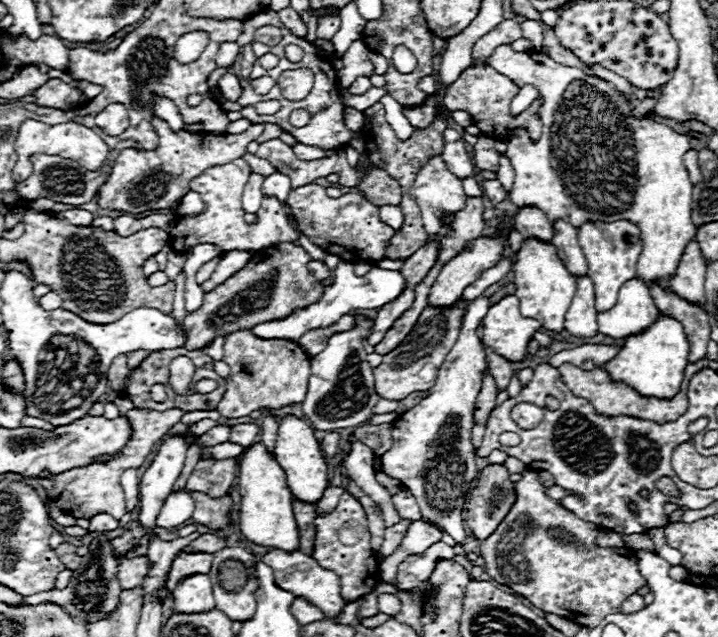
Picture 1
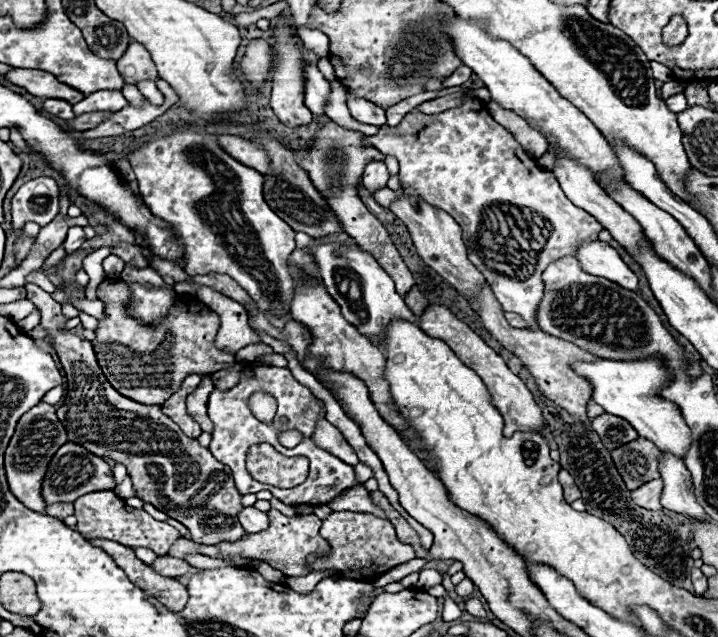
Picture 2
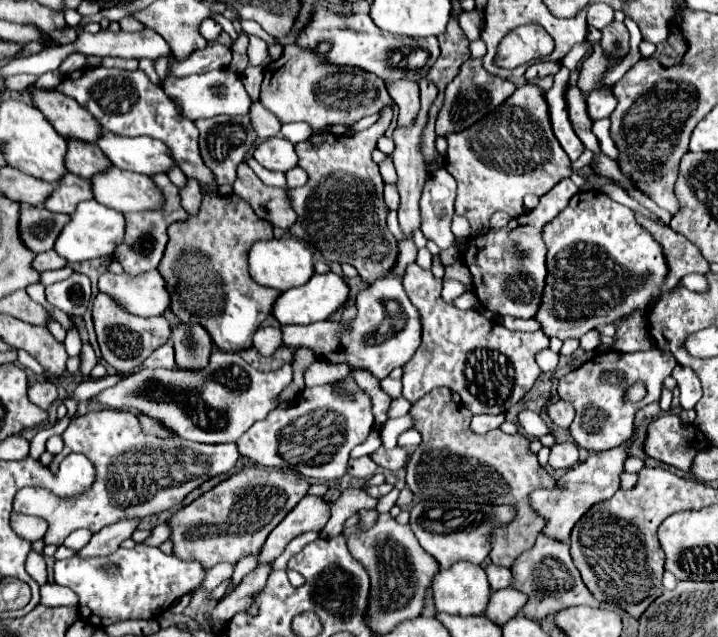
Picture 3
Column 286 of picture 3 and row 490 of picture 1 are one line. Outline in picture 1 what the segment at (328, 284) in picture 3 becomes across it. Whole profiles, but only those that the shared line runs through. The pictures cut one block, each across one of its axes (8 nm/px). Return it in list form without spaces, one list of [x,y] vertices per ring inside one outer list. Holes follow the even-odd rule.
[[[286,416],[278,428],[274,454],[276,454],[280,468],[286,472],[286,484],[290,486],[292,498],[298,498],[308,504],[316,504],[328,486],[328,464],[320,448],[320,442],[314,436],[314,430],[306,422],[294,416]]]

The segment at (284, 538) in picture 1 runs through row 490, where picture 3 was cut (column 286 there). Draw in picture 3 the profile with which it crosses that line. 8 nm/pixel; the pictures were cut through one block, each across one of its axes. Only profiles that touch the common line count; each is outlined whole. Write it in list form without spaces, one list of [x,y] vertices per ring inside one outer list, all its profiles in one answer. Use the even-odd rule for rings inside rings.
[[[282,238],[282,240],[268,240],[268,242],[256,242],[250,248],[250,256],[248,256],[248,266],[250,266],[250,274],[252,278],[268,288],[276,288],[280,292],[288,290],[288,288],[296,288],[302,286],[304,282],[308,282],[314,276],[314,254],[312,250],[294,238]]]

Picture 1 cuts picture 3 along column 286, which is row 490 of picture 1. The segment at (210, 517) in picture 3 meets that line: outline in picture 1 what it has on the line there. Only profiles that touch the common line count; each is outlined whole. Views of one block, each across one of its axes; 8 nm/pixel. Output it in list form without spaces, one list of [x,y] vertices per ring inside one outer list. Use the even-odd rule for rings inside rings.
[[[490,464],[480,472],[480,478],[468,492],[466,526],[474,538],[486,540],[510,512],[516,492],[508,476],[510,472],[504,466]]]

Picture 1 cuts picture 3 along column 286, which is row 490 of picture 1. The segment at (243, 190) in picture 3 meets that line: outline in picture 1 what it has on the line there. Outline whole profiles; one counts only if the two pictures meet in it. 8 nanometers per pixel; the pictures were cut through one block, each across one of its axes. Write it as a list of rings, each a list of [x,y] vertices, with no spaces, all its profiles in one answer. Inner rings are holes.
[[[200,460],[188,478],[188,490],[220,498],[230,492],[238,474],[238,460]]]

